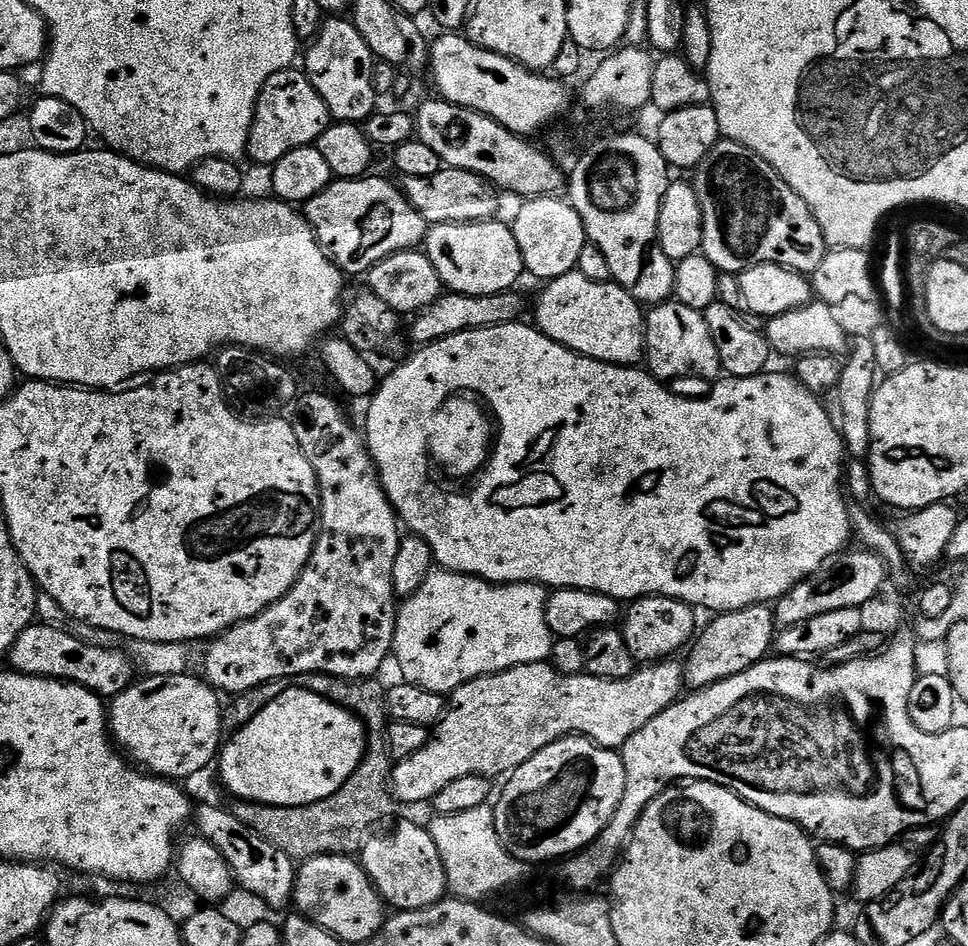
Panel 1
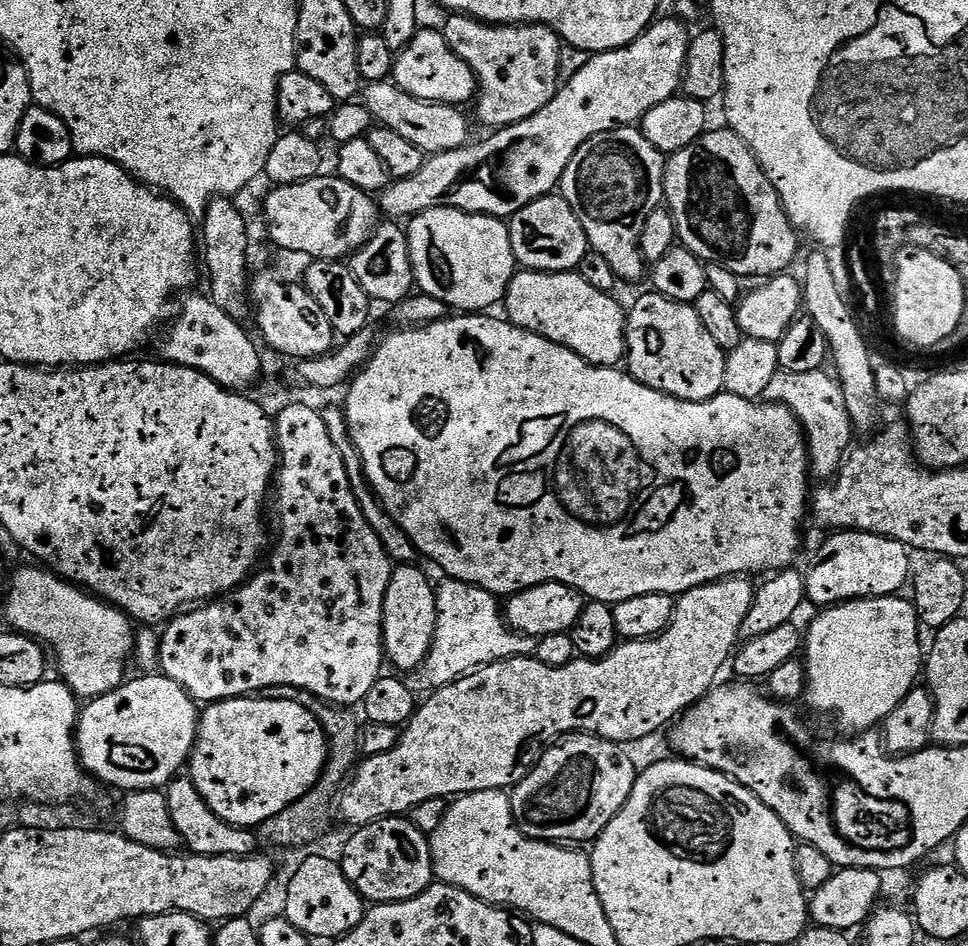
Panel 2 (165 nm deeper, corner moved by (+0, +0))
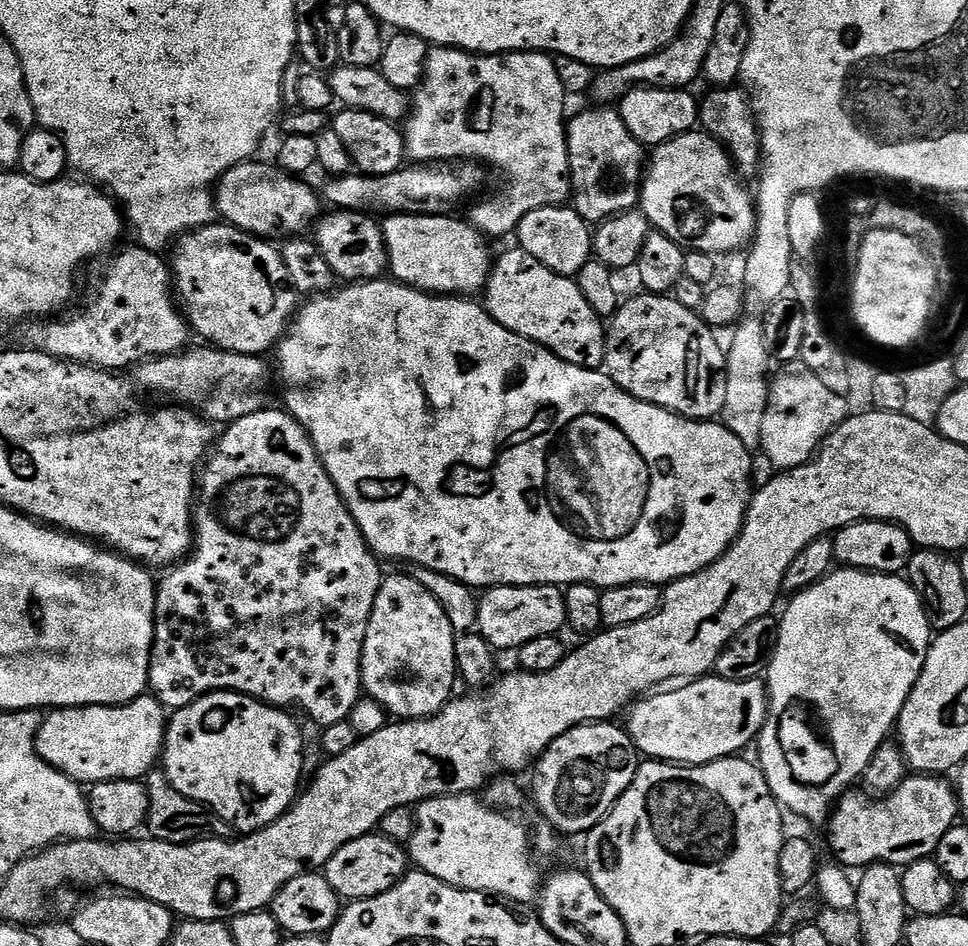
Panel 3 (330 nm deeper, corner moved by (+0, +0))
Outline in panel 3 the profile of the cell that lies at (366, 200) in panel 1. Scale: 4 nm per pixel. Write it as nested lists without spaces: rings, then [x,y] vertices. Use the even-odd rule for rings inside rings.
[[[249,162],[234,166],[219,184],[215,185],[216,210],[219,219],[233,228],[241,228],[243,232],[249,232],[251,236],[259,236],[269,242],[280,242],[285,238],[296,238],[313,227],[317,223],[322,212],[322,200],[308,184],[303,184],[303,179],[297,178],[293,173],[285,172],[283,168],[272,164],[256,164]]]

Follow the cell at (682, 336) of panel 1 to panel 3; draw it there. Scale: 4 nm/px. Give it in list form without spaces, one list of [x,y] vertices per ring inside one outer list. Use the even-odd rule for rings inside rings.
[[[639,294],[633,300],[625,299],[615,316],[611,317],[606,328],[604,338],[604,363],[606,374],[624,392],[628,392],[634,398],[642,402],[650,402],[659,408],[665,408],[684,416],[688,420],[711,420],[715,421],[721,415],[724,403],[726,402],[726,380],[727,380],[727,355],[725,349],[716,341],[717,333],[709,325],[700,319],[693,309],[682,306],[676,299],[668,294]]]

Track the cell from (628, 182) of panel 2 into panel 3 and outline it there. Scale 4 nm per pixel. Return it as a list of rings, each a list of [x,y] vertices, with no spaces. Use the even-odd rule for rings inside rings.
[[[592,106],[589,112],[580,112],[566,124],[568,133],[568,157],[572,171],[572,195],[576,213],[589,225],[599,226],[605,220],[614,218],[623,212],[633,211],[640,203],[640,190],[646,175],[646,148],[639,144],[626,130],[619,111],[612,106]]]

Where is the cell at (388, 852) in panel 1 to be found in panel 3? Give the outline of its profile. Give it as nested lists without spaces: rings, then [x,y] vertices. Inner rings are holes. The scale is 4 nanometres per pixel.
[[[369,834],[346,842],[346,846],[342,846],[342,850],[338,850],[338,854],[334,854],[334,858],[330,858],[330,862],[324,865],[322,874],[328,879],[337,896],[348,902],[355,902],[366,898],[374,898],[378,894],[386,894],[386,890],[393,888],[403,876],[408,875],[409,871],[410,857],[405,845],[395,844],[390,838],[379,834]]]

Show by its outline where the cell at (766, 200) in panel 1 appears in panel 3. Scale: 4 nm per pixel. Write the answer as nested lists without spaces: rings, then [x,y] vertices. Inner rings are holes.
[[[703,130],[684,132],[651,153],[640,190],[639,207],[655,231],[666,234],[675,244],[693,252],[736,252],[747,249],[756,238],[756,200],[740,181],[741,173],[727,150]]]

